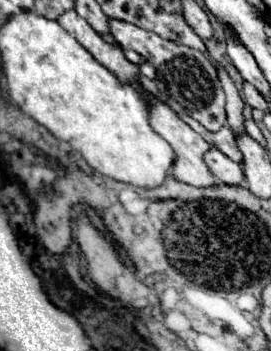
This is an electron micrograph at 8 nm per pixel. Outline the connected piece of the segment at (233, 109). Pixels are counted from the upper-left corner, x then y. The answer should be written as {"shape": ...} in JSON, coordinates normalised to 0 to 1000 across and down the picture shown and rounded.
{"shape":[[[808,191],[808,231],[823,242],[823,259],[838,271],[838,345],[845,368],[867,379],[867,368],[897,368],[897,282],[882,276],[882,259],[830,197]]]}

